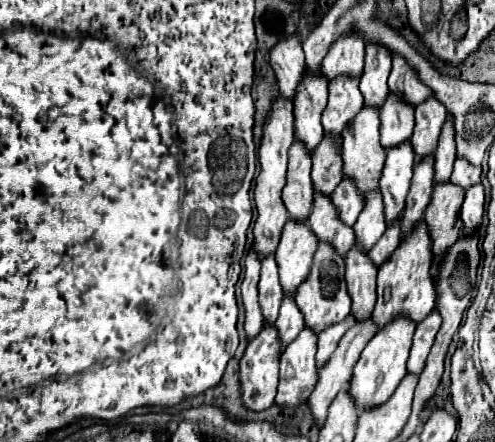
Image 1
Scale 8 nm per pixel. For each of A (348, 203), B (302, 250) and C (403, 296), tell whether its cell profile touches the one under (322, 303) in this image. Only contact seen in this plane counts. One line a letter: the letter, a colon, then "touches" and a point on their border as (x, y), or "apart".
A: apart
B: touches (310, 270)
C: apart

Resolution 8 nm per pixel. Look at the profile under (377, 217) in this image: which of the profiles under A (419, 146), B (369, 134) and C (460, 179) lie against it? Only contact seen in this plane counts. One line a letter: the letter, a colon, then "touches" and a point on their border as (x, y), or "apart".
A: apart
B: touches (370, 192)
C: apart

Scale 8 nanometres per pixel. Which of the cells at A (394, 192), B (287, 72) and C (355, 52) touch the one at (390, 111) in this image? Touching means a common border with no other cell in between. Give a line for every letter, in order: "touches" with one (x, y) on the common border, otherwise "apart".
A: touches (398, 144)
B: apart
C: apart

